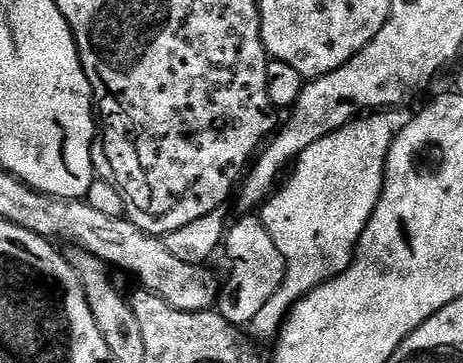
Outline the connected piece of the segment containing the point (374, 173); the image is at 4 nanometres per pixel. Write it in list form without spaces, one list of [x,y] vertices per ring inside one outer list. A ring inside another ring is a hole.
[[[397,107],[388,111],[370,112],[358,117],[356,121],[350,121],[339,131],[319,139],[319,143],[311,143],[311,147],[307,147],[307,151],[303,151],[292,166],[288,174],[289,182],[285,186],[282,184],[261,206],[259,216],[267,227],[267,235],[275,239],[275,247],[279,247],[279,255],[283,255],[285,260],[285,278],[279,291],[275,291],[275,295],[267,299],[263,311],[259,311],[247,327],[254,342],[272,342],[281,332],[281,324],[289,316],[289,310],[297,302],[349,269],[353,252],[357,249],[357,240],[363,235],[379,203],[379,195],[385,182],[385,160],[391,143],[399,135],[399,131],[403,131],[410,118],[408,112],[401,112],[405,111]]]

